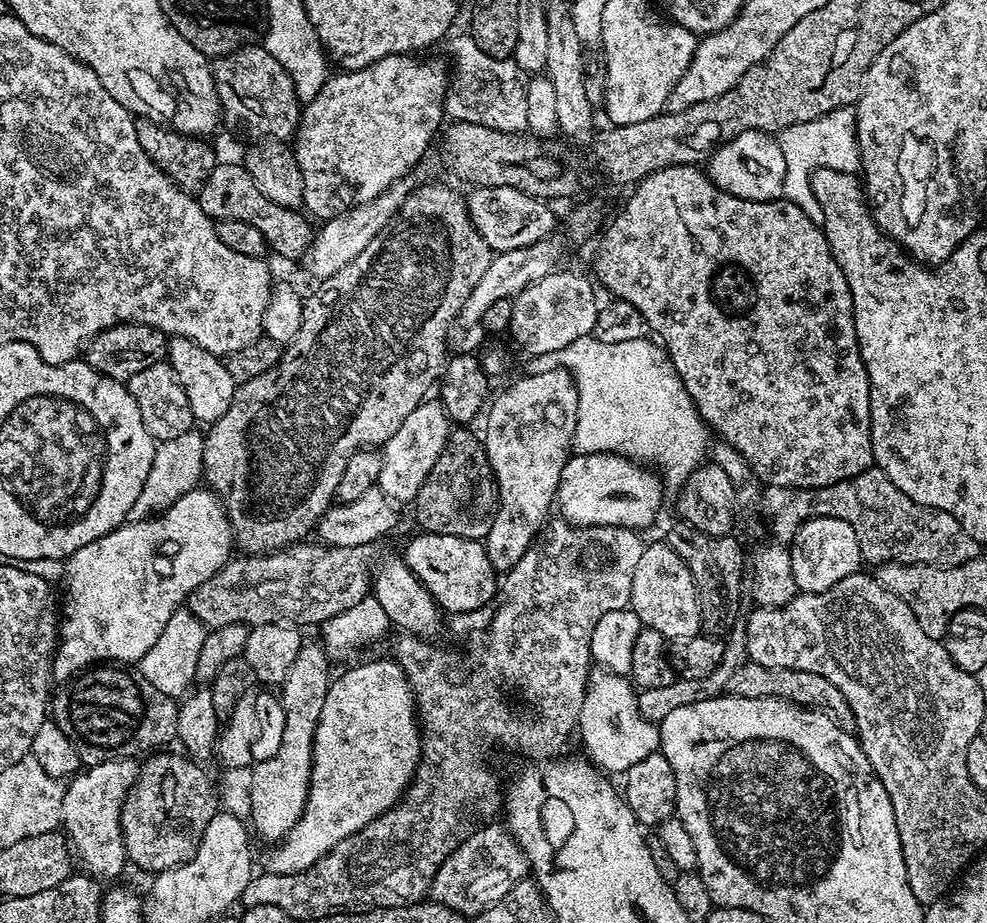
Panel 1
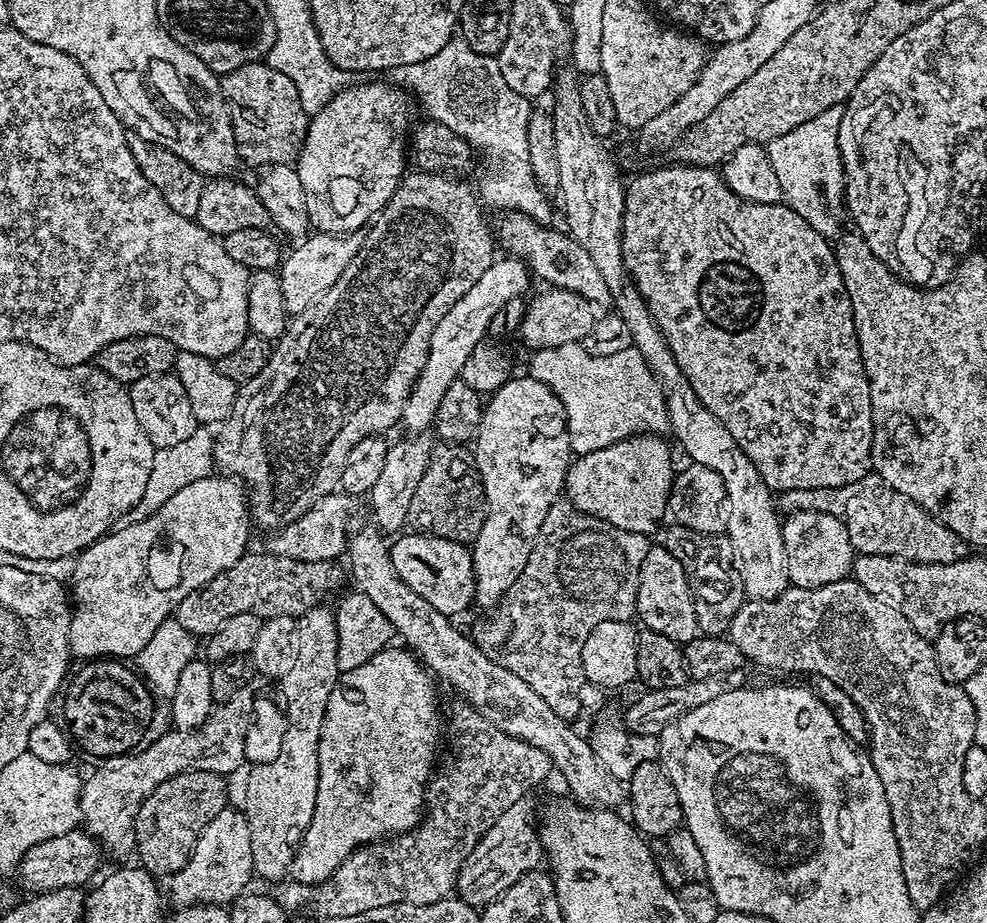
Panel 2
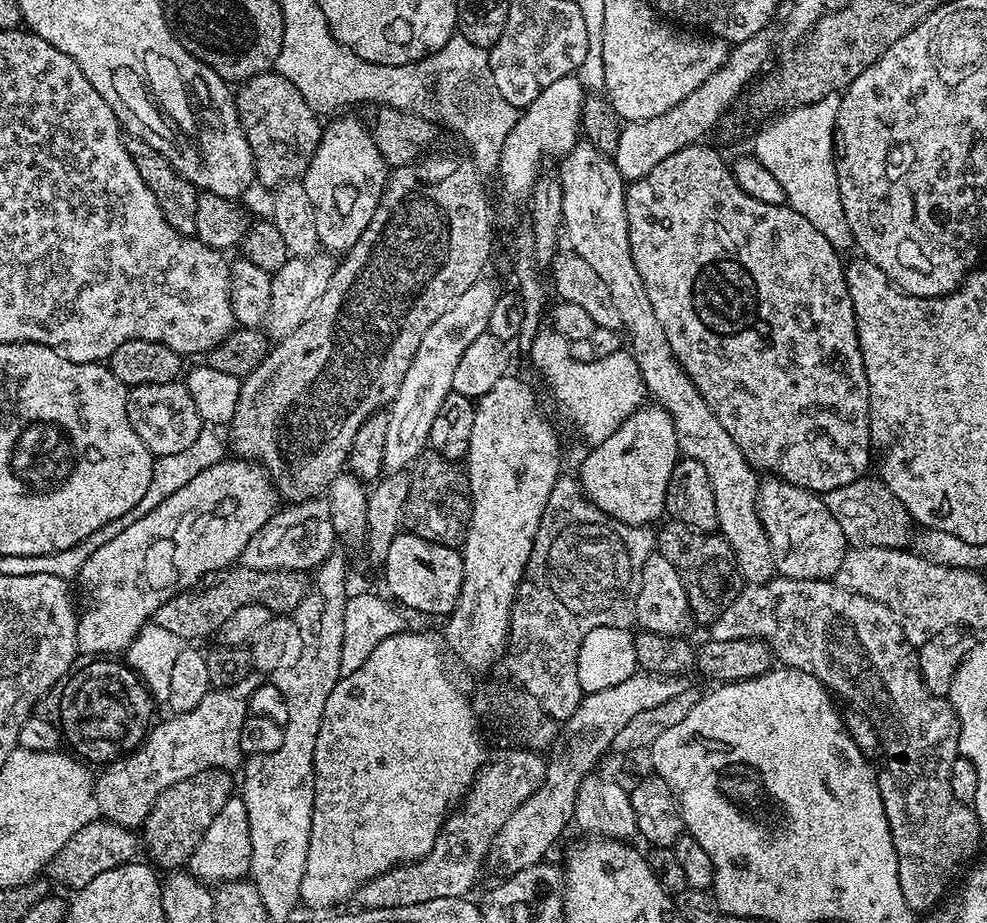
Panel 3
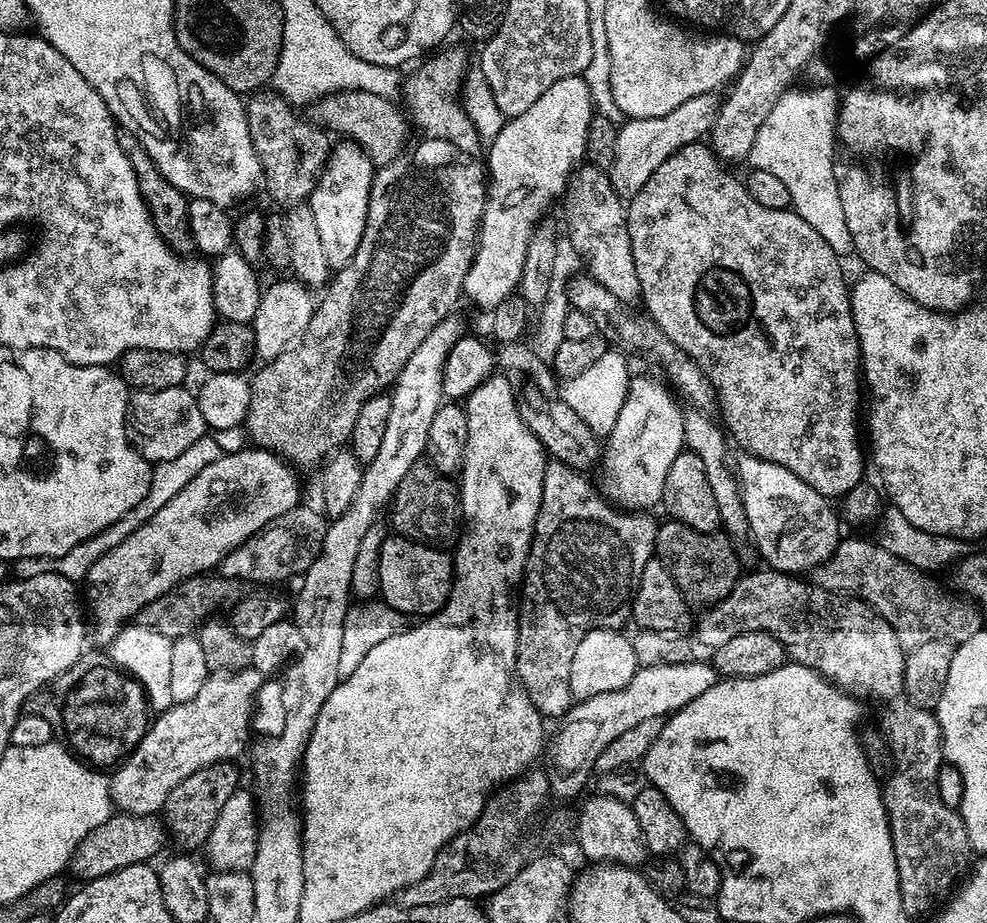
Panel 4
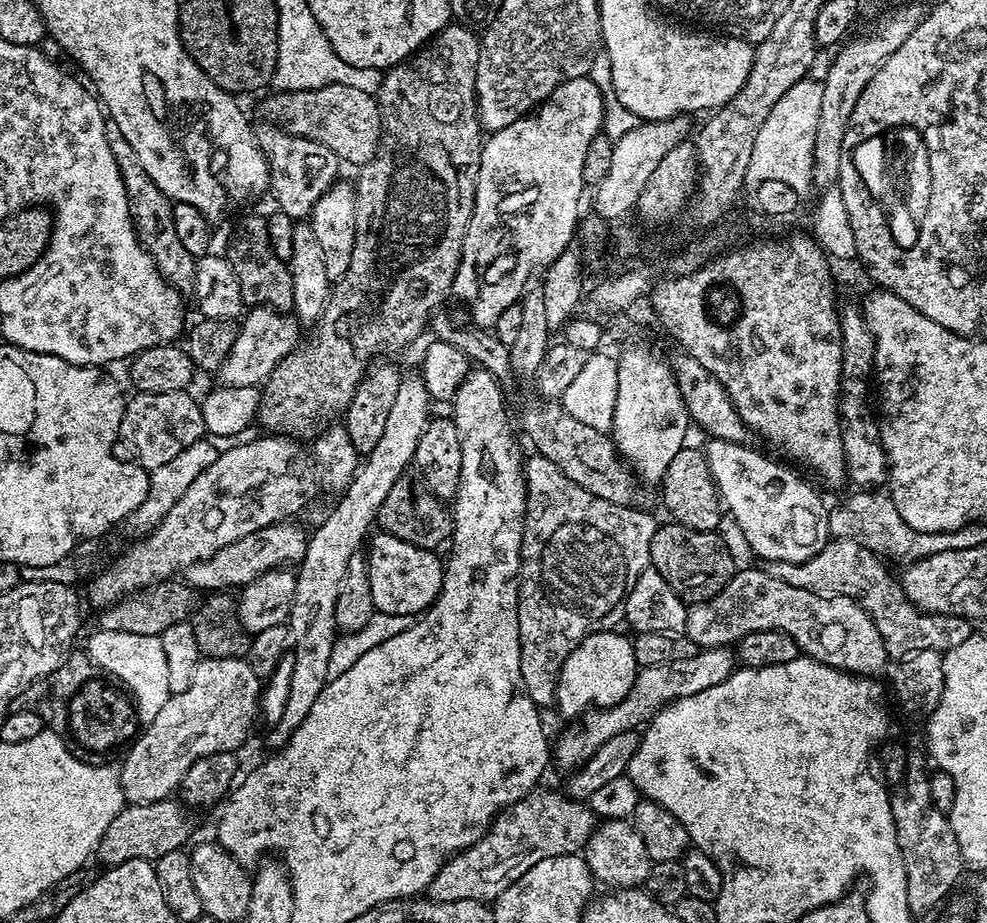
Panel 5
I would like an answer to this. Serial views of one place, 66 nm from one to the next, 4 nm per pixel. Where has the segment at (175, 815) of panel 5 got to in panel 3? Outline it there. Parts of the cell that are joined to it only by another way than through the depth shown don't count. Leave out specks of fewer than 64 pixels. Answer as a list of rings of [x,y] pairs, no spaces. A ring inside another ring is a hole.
[[[97,818],[92,823],[82,826],[58,854],[46,866],[46,872],[53,881],[57,880],[60,884],[65,884],[71,890],[84,888],[98,874],[106,874],[106,870],[114,870],[123,864],[133,863],[137,859],[136,851],[141,851],[142,840],[133,829],[123,828],[117,824],[111,824],[108,820]]]

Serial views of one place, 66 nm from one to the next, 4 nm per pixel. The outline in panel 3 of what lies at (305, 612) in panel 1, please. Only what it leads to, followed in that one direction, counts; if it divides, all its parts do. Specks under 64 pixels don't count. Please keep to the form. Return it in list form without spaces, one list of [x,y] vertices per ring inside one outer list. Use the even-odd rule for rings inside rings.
[[[239,564],[217,573],[207,582],[201,583],[186,592],[179,592],[174,598],[170,598],[156,612],[154,622],[164,630],[170,631],[184,642],[198,642],[210,634],[215,635],[226,622],[230,615],[239,610],[242,606],[262,605],[271,610],[274,614],[288,614],[295,611],[300,605],[302,598],[308,593],[308,582],[301,573],[286,571],[256,571],[249,567],[242,567]]]

